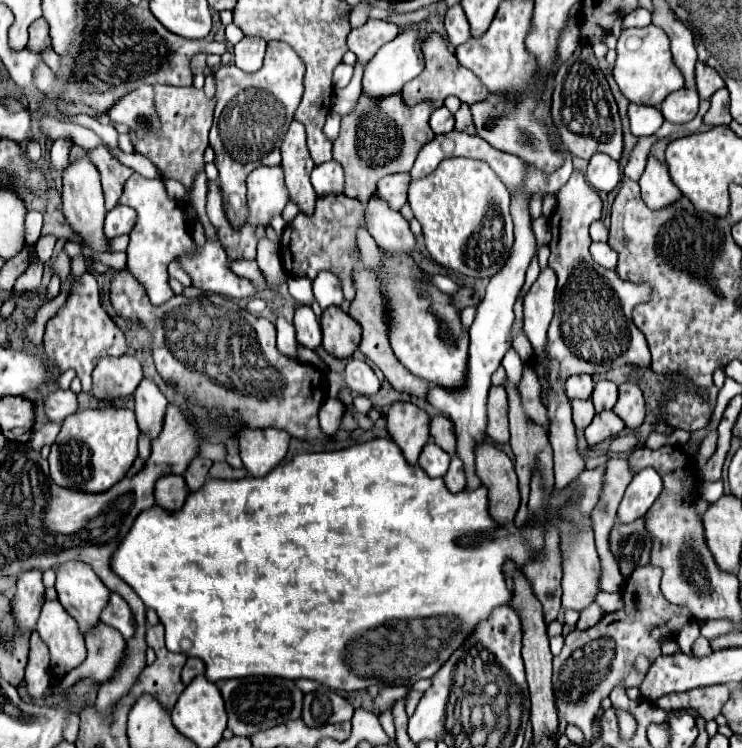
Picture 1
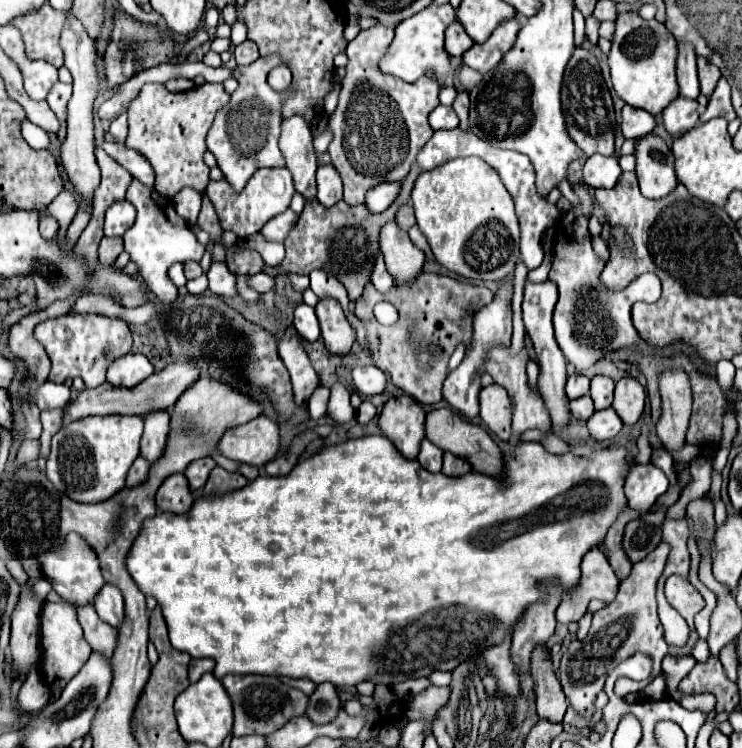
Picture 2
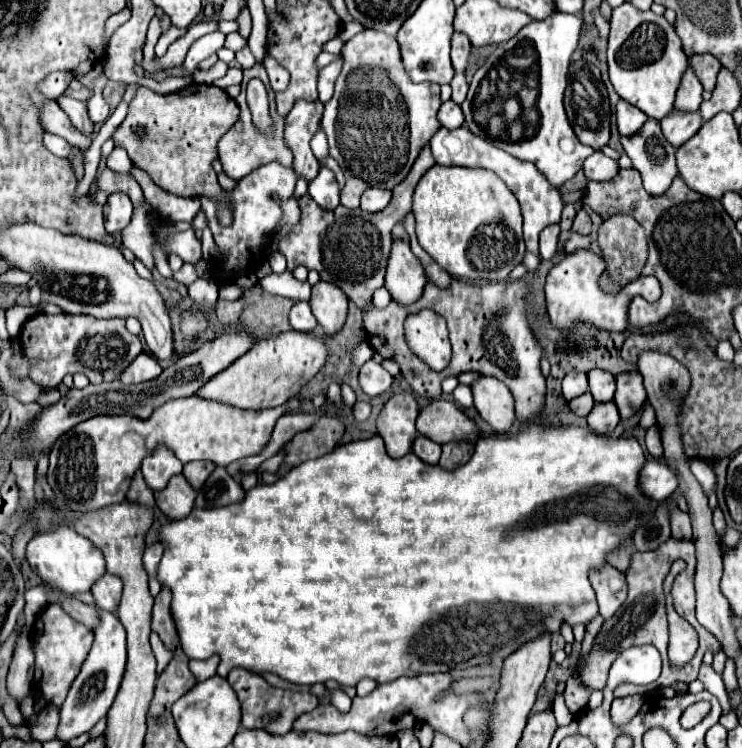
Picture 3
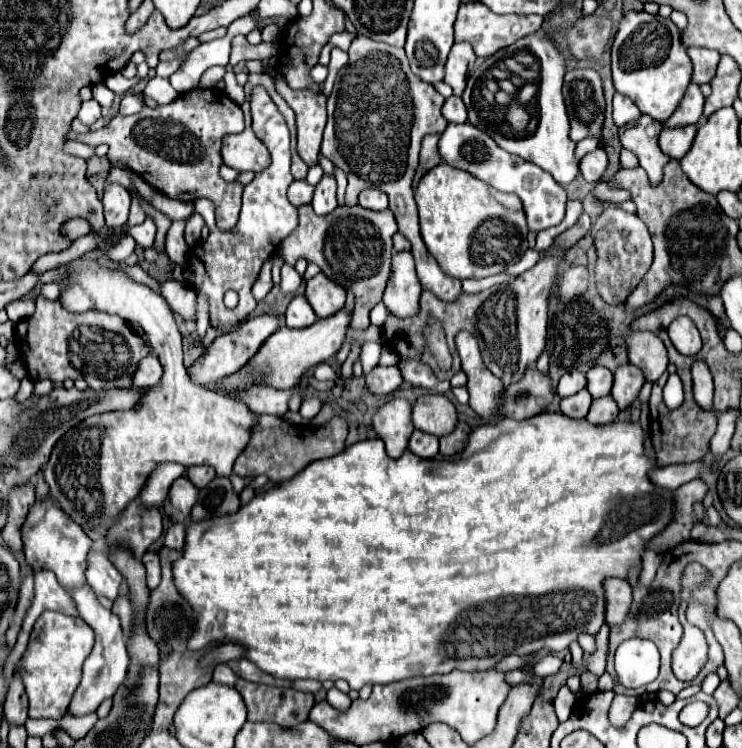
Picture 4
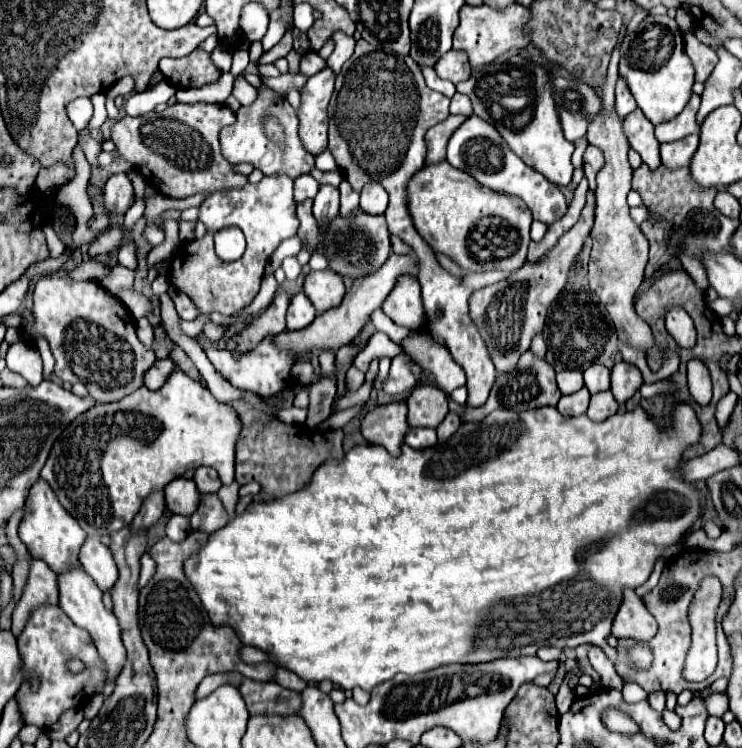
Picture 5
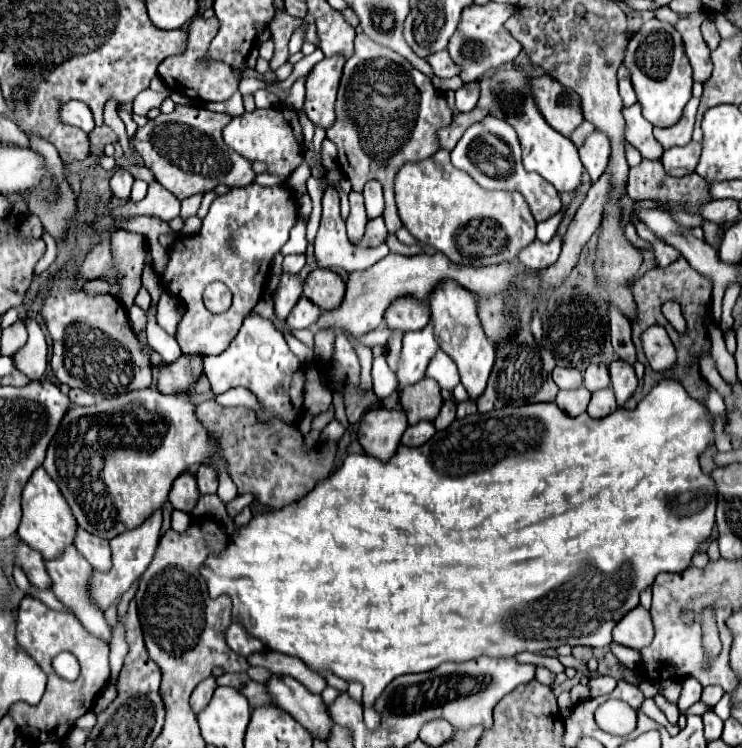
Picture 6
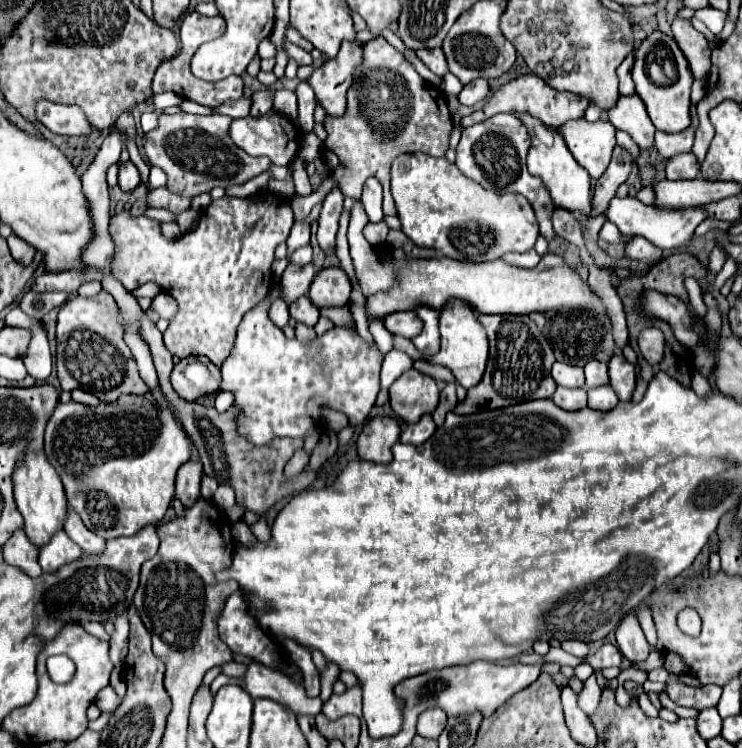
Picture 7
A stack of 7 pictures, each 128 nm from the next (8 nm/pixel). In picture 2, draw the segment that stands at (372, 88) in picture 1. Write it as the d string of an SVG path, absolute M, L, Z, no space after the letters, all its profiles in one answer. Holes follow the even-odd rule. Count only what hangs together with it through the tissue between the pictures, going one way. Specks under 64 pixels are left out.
M430 4L422 12L400 22L396 26L396 36L394 36L388 52L380 60L380 72L390 74L394 78L402 78L404 82L416 82L420 76L424 76L428 70L432 70L434 76L440 82L444 82L442 78L446 78L452 72L448 52L444 48L444 30L454 18L456 18L456 14L450 4L444 4L444 6Z

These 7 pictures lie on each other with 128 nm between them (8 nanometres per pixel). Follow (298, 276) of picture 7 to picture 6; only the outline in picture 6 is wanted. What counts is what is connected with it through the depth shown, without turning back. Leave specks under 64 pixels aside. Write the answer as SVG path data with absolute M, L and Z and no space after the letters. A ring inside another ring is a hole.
M282 274L280 284L274 292L274 312L280 320L286 320L298 298L302 296L302 280L292 274Z

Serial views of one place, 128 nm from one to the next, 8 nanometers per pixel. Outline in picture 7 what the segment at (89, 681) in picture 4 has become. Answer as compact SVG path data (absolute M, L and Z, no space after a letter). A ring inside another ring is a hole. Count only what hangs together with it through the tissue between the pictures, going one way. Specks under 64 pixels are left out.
M60 530L50 544L40 548L40 566L44 572L56 572L60 566L76 562L82 558L82 548L76 548L72 540L68 540L66 532Z

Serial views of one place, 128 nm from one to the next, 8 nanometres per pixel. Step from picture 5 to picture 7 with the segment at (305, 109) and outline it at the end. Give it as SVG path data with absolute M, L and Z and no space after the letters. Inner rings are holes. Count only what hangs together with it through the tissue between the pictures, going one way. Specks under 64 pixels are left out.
M344 42L336 58L318 66L308 84L316 94L316 102L328 116L342 116L346 110L346 92L352 86L352 72L362 62L362 46L358 42Z

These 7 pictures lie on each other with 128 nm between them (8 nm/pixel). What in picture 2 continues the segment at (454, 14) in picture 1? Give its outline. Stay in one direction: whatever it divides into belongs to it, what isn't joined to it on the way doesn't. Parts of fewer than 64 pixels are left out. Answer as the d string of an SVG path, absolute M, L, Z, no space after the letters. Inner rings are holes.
M454 20L446 28L446 50L452 56L462 56L472 44L474 44L474 40L464 32L464 26L460 24L460 20Z

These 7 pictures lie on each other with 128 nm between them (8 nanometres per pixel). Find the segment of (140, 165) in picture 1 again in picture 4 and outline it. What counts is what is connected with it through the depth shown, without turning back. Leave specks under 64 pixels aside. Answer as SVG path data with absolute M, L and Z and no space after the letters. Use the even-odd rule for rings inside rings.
M154 192L150 206L158 212L162 212L164 216L168 216L170 220L186 220L194 214L194 202L182 202L182 200L172 200L168 196L164 196L162 192Z

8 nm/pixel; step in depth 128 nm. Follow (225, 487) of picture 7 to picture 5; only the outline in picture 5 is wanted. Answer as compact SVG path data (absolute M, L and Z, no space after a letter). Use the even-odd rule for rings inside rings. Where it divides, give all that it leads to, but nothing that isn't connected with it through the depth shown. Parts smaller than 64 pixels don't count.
M176 366L160 390L138 388L124 400L112 404L96 404L94 408L72 420L72 424L54 442L54 448L40 472L40 478L50 484L50 488L58 496L58 502L78 520L88 536L104 536L128 526L140 510L142 500L150 492L162 490L170 480L180 478L182 472L190 468L210 466L220 474L222 484L232 484L238 434L240 418L236 416L234 408L218 402L208 392L208 388L188 378Z

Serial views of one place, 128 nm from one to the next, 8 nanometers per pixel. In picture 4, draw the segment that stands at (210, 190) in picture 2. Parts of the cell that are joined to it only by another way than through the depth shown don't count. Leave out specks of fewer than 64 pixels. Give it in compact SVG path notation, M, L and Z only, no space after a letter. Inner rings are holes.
M256 86L252 90L250 110L252 110L254 134L270 148L272 164L262 172L258 172L254 180L244 186L240 220L228 232L222 232L214 222L214 202L206 198L196 200L196 212L206 220L210 236L206 242L194 246L192 252L188 254L192 270L190 284L196 292L208 296L210 312L218 312L218 318L240 318L240 322L246 320L248 314L256 308L256 300L252 296L252 284L256 282L262 264L272 256L272 252L278 252L282 240L296 228L298 222L298 210L286 198L286 190L294 178L290 174L290 134L284 116L278 112L276 104L272 104L268 92L262 86ZM226 290L238 292L240 302L236 308L224 306L222 298Z

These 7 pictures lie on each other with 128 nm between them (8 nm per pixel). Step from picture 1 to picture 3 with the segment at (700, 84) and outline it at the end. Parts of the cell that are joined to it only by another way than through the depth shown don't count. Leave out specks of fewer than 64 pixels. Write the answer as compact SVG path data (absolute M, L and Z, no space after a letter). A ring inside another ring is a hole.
M696 54L690 58L690 66L702 82L704 90L714 90L716 74L720 70L720 62L712 54Z

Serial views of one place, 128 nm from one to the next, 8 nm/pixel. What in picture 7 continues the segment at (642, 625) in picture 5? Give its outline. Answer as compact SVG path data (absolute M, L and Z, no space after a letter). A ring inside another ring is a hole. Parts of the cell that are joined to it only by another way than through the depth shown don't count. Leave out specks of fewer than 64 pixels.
M628 614L622 622L620 628L616 630L616 642L620 652L630 660L630 662L642 662L650 654L650 644L644 638L644 632L638 624L636 614Z

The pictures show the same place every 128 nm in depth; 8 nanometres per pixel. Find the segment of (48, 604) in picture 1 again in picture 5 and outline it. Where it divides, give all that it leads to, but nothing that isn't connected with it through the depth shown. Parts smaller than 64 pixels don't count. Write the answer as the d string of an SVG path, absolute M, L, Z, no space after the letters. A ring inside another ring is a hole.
M40 606L36 612L32 612L24 632L18 636L18 652L22 660L22 672L38 674L40 686L34 690L30 682L24 682L16 692L16 700L20 702L24 722L36 724L44 730L48 730L64 710L78 706L84 708L92 698L94 684L106 674L88 632L84 632L84 628L76 628L76 624L72 624L72 620L58 606ZM72 658L82 660L86 670L72 674L66 666Z

